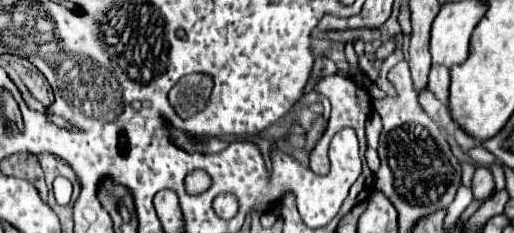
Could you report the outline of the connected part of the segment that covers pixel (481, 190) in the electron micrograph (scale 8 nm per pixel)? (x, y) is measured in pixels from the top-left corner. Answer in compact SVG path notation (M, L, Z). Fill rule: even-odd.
M477 167L471 189L473 189L475 201L485 201L487 195L491 195L495 191L495 181L493 181L493 175L487 167Z

